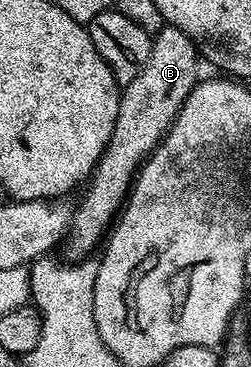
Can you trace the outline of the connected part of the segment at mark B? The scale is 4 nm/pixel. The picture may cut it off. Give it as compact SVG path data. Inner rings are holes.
M165 25L152 39L150 60L134 76L132 82L123 87L118 108L118 120L110 136L108 146L100 161L96 163L90 183L92 187L84 194L80 207L75 207L66 235L69 259L84 260L92 249L105 241L110 227L115 223L142 165L164 140L165 133L180 114L184 101L196 85L202 67L202 55L196 43L186 32Z

